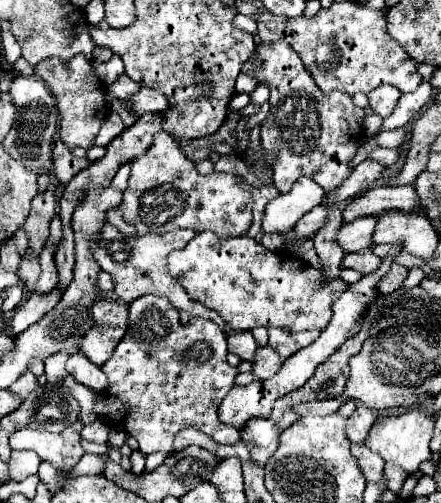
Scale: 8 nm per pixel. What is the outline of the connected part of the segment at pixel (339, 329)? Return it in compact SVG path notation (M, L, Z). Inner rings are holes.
M394 244L390 256L386 256L386 258L382 260L382 266L380 266L376 272L372 272L372 274L368 274L368 276L362 276L360 282L352 284L352 286L332 304L332 312L334 312L334 314L332 314L332 320L330 320L330 324L322 330L322 334L318 336L318 340L314 340L314 342L312 342L310 346L306 346L306 348L300 348L300 350L298 350L296 354L292 354L290 358L286 358L282 370L278 370L278 374L274 374L274 376L268 378L268 380L254 380L254 382L248 384L248 386L234 386L234 388L226 394L224 402L222 402L220 408L218 408L218 418L220 418L220 422L232 424L232 426L236 426L238 430L242 430L250 418L268 416L270 410L272 410L272 406L274 406L274 402L276 402L280 396L286 396L288 392L294 392L294 390L298 390L300 386L304 386L304 384L312 378L314 370L316 370L322 362L326 362L348 338L352 338L352 336L360 330L360 314L366 310L368 302L372 302L372 298L376 298L376 282L388 272L388 266L392 264L394 254L398 254L398 252L400 252L400 246Z

